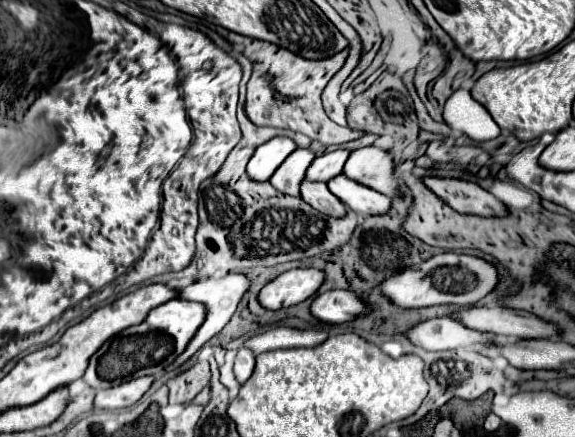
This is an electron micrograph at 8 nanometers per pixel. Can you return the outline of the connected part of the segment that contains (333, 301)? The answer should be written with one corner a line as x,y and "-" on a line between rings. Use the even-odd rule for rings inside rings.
326,291
320,293
310,305
310,313
324,323
352,321
368,311
370,307
362,303
352,291

